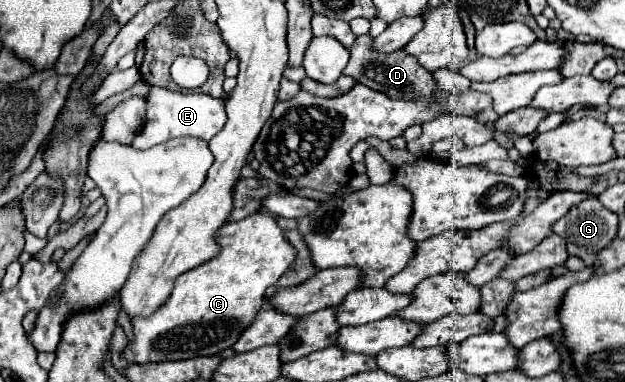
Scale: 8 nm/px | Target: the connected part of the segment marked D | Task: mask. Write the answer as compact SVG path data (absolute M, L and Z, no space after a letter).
M361 35L355 39L349 53L351 53L351 57L349 57L349 63L343 71L343 75L349 75L355 81L359 81L371 89L385 93L391 99L413 99L413 101L435 103L435 97L439 95L437 81L433 79L433 75L429 71L419 67L419 63L411 55L407 55L403 49L395 51L395 53L371 51L371 37Z

